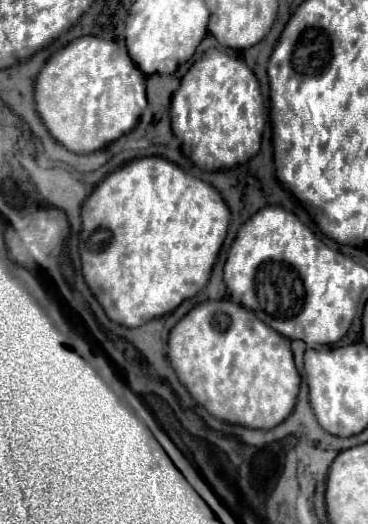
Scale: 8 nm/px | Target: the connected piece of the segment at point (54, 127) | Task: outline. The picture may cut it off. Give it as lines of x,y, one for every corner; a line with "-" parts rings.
85,35
65,45
45,63
35,81
35,103
49,133
61,145
73,153
93,153
135,127
147,105
145,75
131,61
124,42

